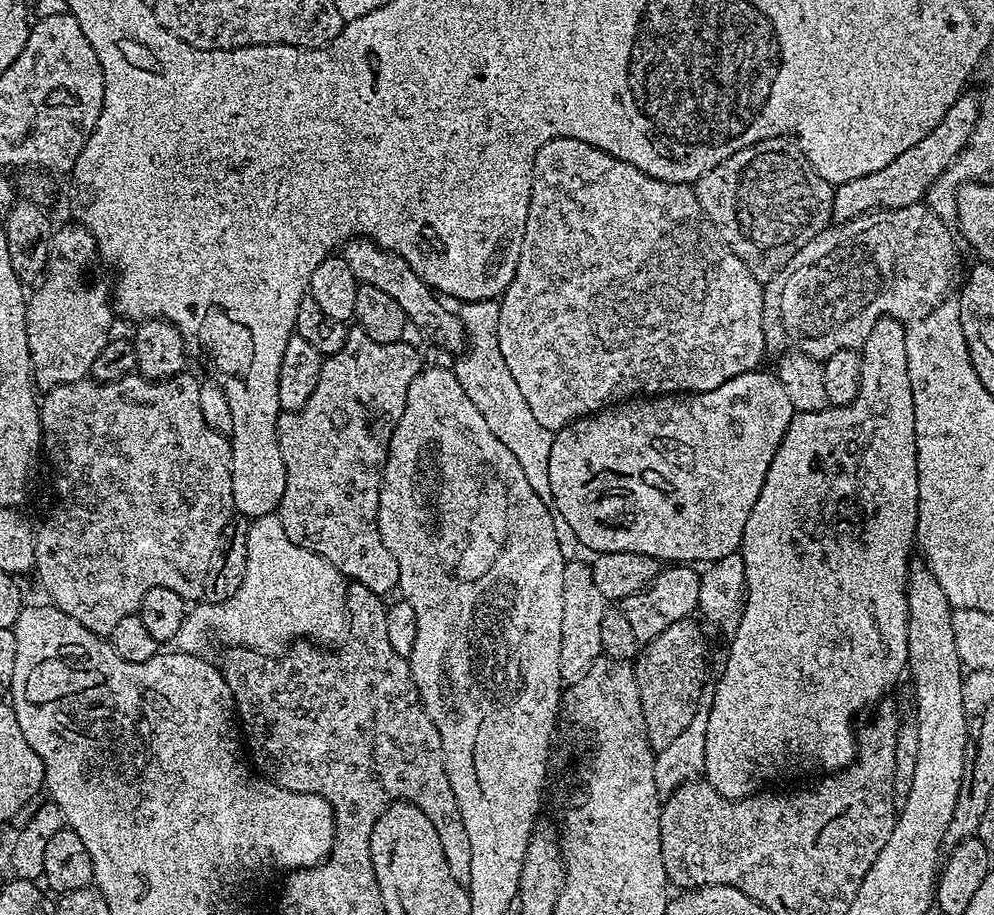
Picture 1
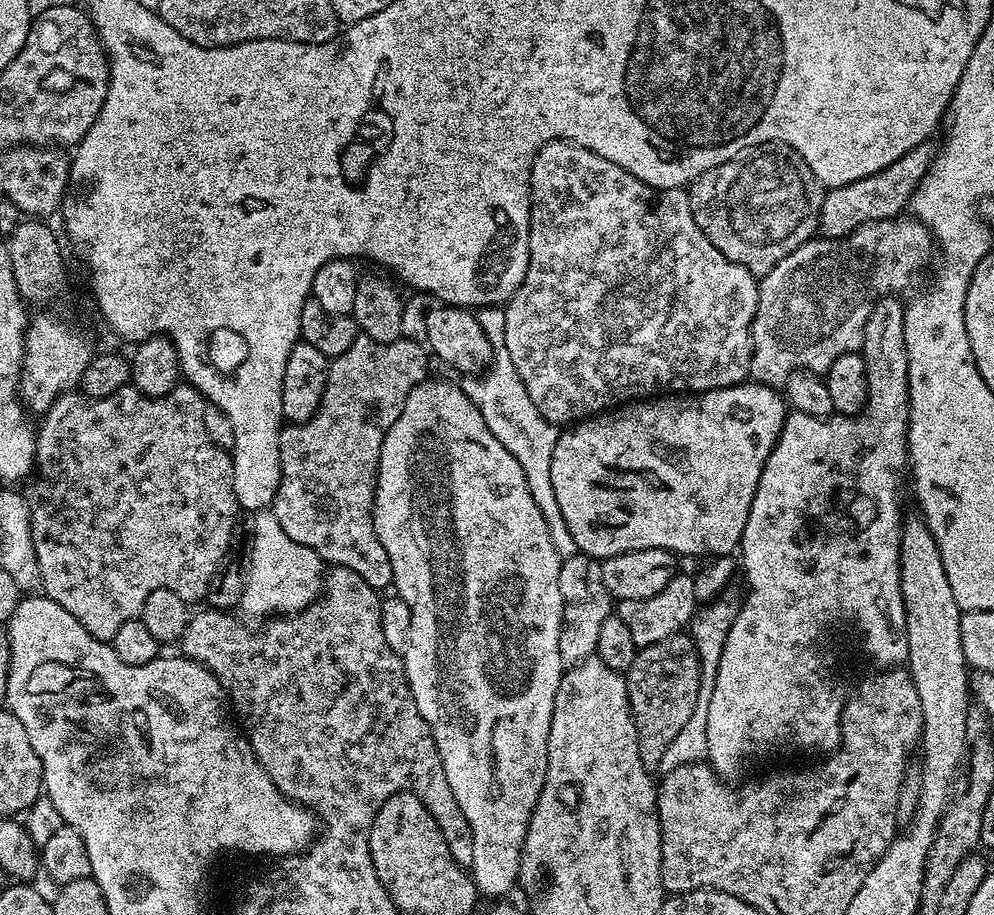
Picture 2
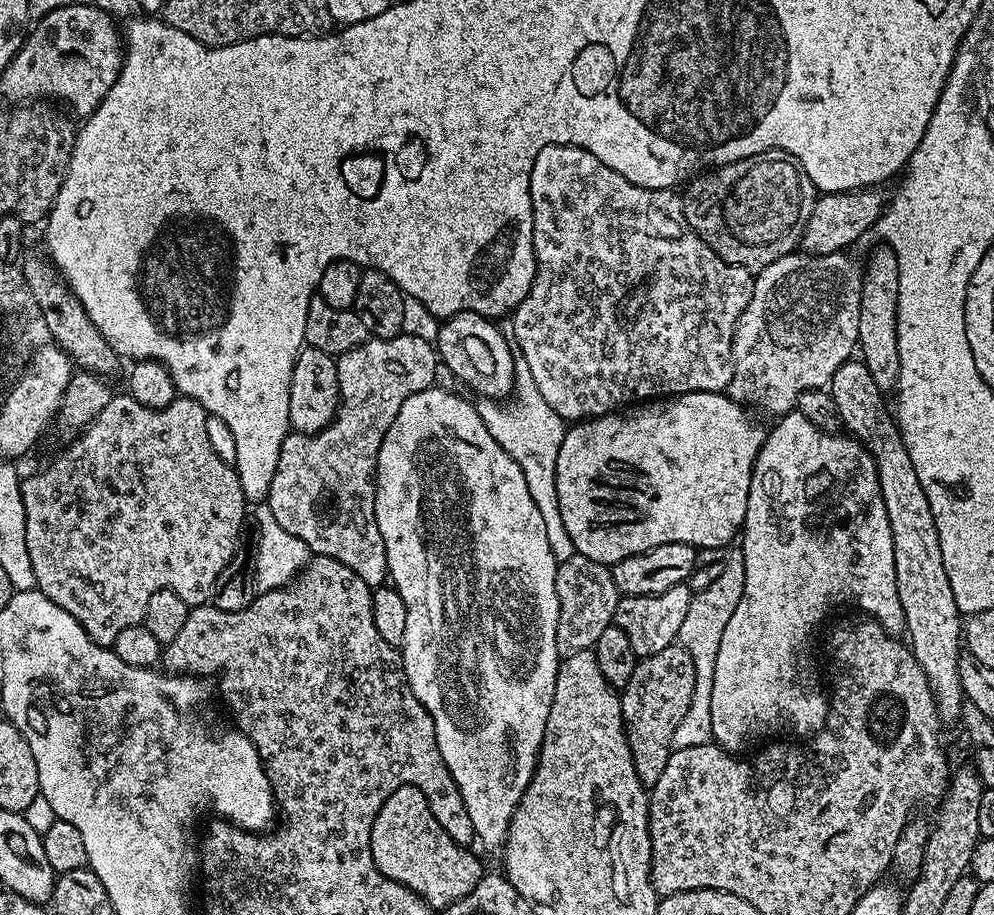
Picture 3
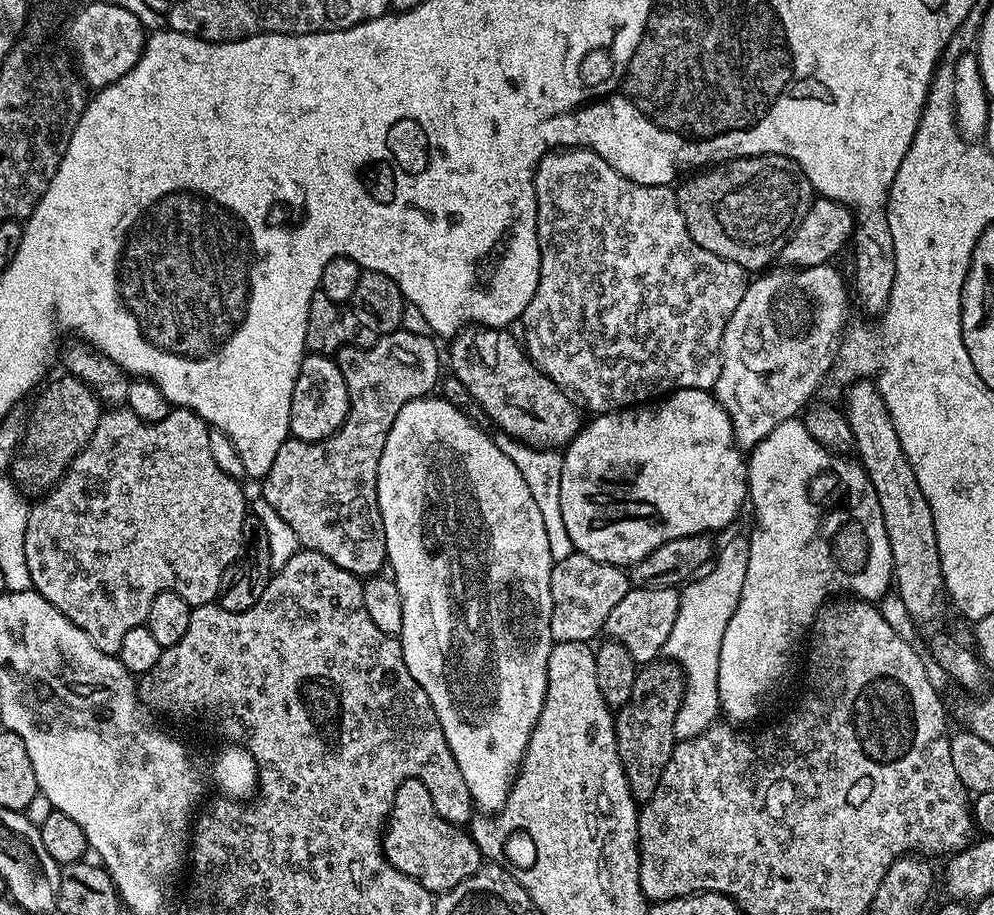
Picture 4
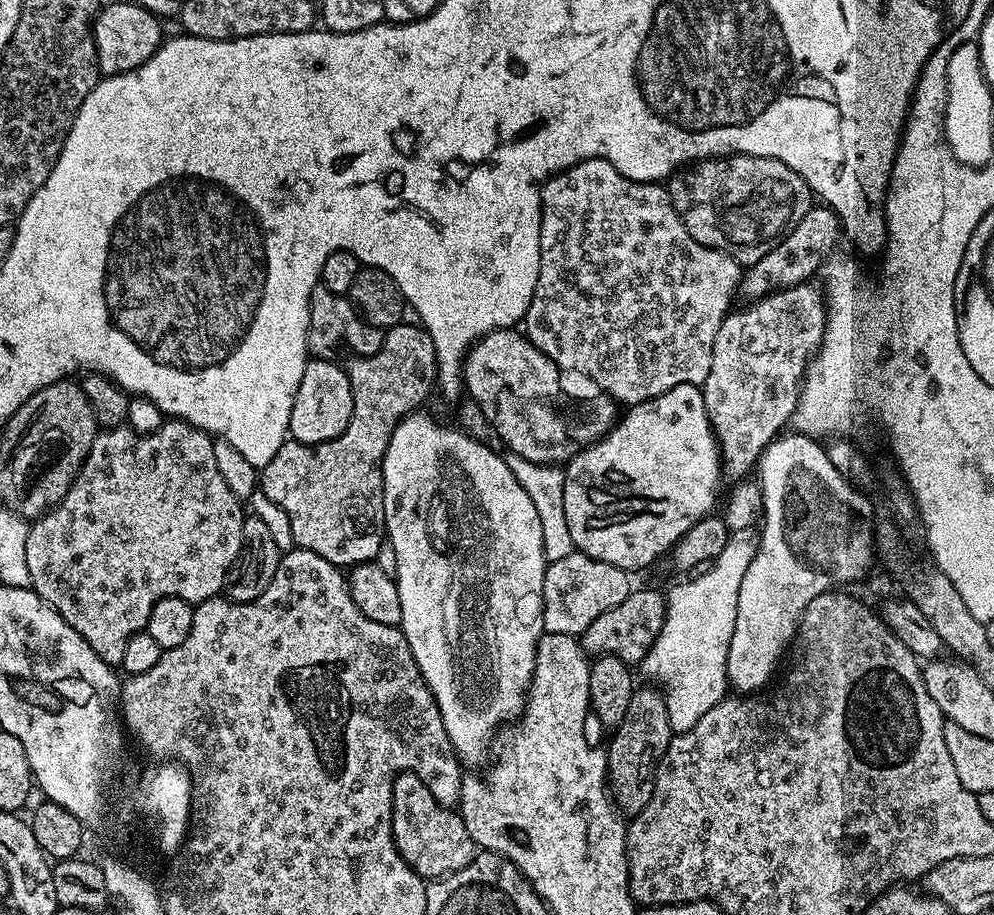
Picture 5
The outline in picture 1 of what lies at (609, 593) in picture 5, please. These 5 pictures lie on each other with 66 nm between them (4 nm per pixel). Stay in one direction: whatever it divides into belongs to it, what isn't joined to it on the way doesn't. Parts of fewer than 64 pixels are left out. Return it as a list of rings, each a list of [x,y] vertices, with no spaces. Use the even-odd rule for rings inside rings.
[[[577,558],[565,563],[562,574],[562,642],[558,650],[558,666],[560,667],[561,681],[571,682],[582,678],[582,674],[594,663],[602,654],[602,614],[606,607],[601,591],[594,586],[591,577],[591,570],[587,563],[583,564],[583,559]]]

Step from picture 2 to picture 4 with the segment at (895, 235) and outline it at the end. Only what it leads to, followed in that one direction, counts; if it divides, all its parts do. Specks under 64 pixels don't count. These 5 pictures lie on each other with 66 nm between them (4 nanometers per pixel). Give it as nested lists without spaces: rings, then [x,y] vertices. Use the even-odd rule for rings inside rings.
[[[831,263],[809,268],[776,266],[757,275],[760,277],[745,287],[738,310],[734,310],[734,314],[730,314],[730,322],[726,322],[718,353],[720,373],[714,395],[730,418],[736,445],[741,450],[756,448],[758,442],[762,442],[762,438],[774,430],[774,426],[797,419],[815,397],[812,395],[823,382],[824,375],[834,368],[838,345],[849,323],[850,288],[844,285],[843,274],[832,267]]]

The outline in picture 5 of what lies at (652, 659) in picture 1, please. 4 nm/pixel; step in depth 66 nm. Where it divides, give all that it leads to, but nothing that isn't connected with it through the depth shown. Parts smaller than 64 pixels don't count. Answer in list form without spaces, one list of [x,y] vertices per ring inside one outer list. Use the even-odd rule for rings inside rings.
[[[656,686],[647,687],[637,687],[633,691],[630,706],[626,706],[626,718],[622,718],[622,722],[611,733],[612,741],[606,744],[610,795],[616,807],[628,818],[638,815],[646,806],[646,802],[650,802],[650,794],[654,794],[656,771],[660,765],[660,759],[668,753],[668,744],[674,735],[670,726],[670,714],[666,710],[663,691]]]

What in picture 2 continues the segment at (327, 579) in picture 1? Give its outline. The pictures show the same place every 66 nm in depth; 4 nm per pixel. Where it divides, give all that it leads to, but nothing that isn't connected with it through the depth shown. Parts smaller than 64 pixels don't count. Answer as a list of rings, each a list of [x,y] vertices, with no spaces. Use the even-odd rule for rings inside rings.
[[[270,510],[255,513],[251,520],[252,557],[246,563],[244,593],[238,605],[239,611],[244,611],[245,617],[268,618],[273,614],[291,614],[308,607],[321,595],[326,575],[325,561],[314,550],[294,542],[294,538],[290,538],[290,534],[278,526],[278,518]]]

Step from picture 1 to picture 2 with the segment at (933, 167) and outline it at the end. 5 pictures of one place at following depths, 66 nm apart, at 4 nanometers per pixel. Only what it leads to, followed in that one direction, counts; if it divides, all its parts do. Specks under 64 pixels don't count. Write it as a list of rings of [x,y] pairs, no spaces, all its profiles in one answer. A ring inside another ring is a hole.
[[[924,141],[878,174],[868,175],[846,186],[829,189],[819,210],[819,233],[825,239],[836,239],[848,236],[866,222],[895,219],[901,213],[899,211],[911,203],[917,186],[921,184],[926,170],[932,164],[936,148],[931,144],[931,141]]]

